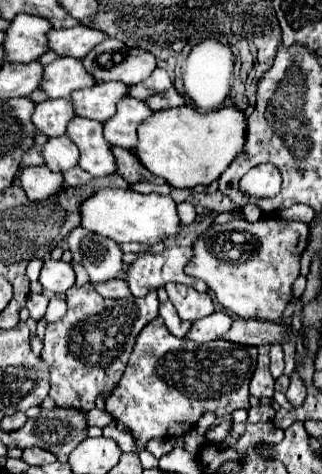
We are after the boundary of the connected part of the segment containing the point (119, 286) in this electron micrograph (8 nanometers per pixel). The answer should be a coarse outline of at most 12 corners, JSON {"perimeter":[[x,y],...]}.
{"perimeter":[[123,279],[103,281],[93,285],[103,297],[131,297]]}

